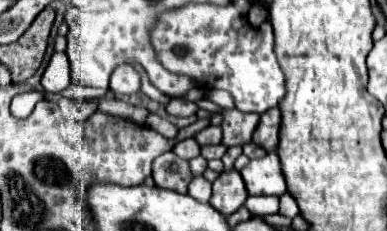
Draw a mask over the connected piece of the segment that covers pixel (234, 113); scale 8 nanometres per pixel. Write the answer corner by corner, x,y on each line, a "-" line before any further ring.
201,99
196,104
200,109
222,115
222,143
224,145
244,145
252,139
252,133
258,125
258,113
242,113
238,109
220,109
208,99

